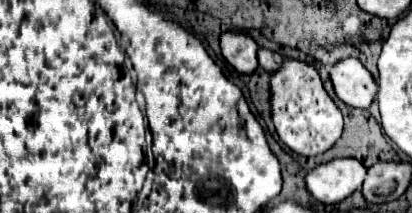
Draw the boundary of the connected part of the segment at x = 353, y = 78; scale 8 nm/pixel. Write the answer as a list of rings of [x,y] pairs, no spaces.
[[[345,58],[345,60],[331,64],[329,76],[333,82],[335,94],[345,104],[353,108],[371,106],[375,92],[377,92],[377,84],[373,76],[369,74],[369,70],[357,58]]]

